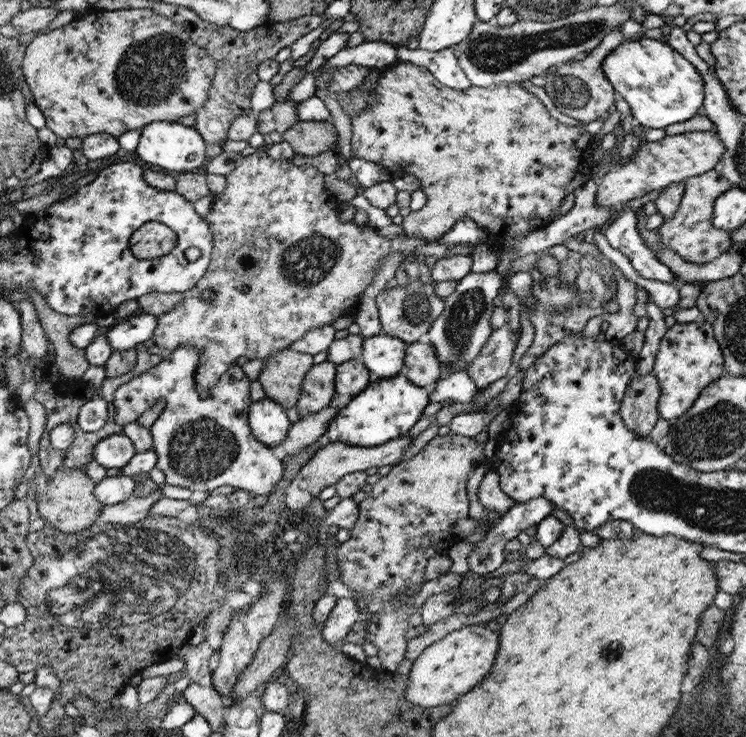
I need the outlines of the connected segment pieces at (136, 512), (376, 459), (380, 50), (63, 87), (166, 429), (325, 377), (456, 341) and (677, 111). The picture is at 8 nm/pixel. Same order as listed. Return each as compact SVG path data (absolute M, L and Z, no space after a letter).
M159 488L158 491L146 497L134 495L128 500L110 506L103 505L102 510L100 510L100 516L98 516L98 522L125 525L139 523L142 519L148 517L150 508L152 508L160 498L164 498L164 493L162 489Z
M404 437L390 440L387 443L375 447L354 446L348 443L331 442L319 448L316 454L304 466L301 472L298 472L292 479L286 489L285 503L290 511L300 512L304 506L308 506L311 500L318 497L320 492L328 486L334 486L343 476L364 472L370 468L386 470L397 466L405 456L406 450L412 444L412 438Z
M364 41L355 48L340 50L325 64L325 69L340 69L357 65L378 70L388 70L398 64L395 46L384 41Z
M130 8L130 9L119 9L113 11L101 11L94 9L87 10L86 12L83 12L83 14L77 15L77 17L73 19L73 21L63 26L62 28L56 28L54 30L50 30L48 33L36 35L36 37L34 37L33 40L29 42L27 56L24 56L24 67L23 67L24 76L27 76L29 89L32 91L34 97L33 100L34 105L38 106L38 108L42 110L42 113L44 113L44 118L46 119L46 127L50 128L50 130L52 130L56 134L56 136L64 138L65 140L67 138L83 139L86 136L99 135L100 133L106 133L107 135L118 137L121 134L124 134L124 132L140 129L150 123L155 123L158 121L177 122L180 116L188 116L188 114L195 114L195 112L198 111L199 108L202 107L205 102L207 102L208 98L210 98L212 79L215 78L215 72L216 72L215 68L216 64L214 58L212 58L212 56L210 56L210 54L207 53L206 49L202 49L201 47L195 44L195 41L191 39L191 33L189 33L187 29L185 29L180 25L175 24L172 20L164 17L161 14L154 12L154 9L150 8L138 8L138 9Z
M194 346L174 348L168 358L150 368L146 372L118 387L113 398L115 407L115 422L122 426L138 421L141 415L150 409L157 400L164 400L166 407L158 420L150 428L153 437L154 451L158 458L156 468L165 475L165 483L179 486L191 491L200 490L210 494L218 486L234 486L256 495L268 496L284 474L283 460L272 454L272 448L258 441L249 426L249 411L251 409L252 380L244 369L235 364L226 377L220 378L216 387L212 387L207 395L201 395L196 387L196 372L200 352Z
M330 361L314 364L304 376L297 407L307 414L327 408L337 394L336 387L334 387L336 368L337 364Z
M498 271L472 272L458 281L456 290L444 299L443 312L430 326L430 343L436 349L440 361L441 376L458 371L467 371L468 365L480 354L488 337L492 334L490 315L494 310L494 298L505 289L505 280Z
M649 37L620 45L603 61L603 69L615 92L628 102L635 122L665 129L698 115L704 102L704 79L682 54L668 43Z

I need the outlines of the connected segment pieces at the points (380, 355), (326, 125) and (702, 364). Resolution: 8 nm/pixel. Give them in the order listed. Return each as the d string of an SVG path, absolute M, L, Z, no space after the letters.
M379 330L365 331L362 344L364 366L378 378L392 378L404 371L404 356L410 343Z
M332 120L298 121L282 133L295 153L316 156L326 150L337 149L338 130Z
M700 315L694 322L676 323L668 328L656 352L652 373L661 388L657 412L668 422L683 416L710 383L725 374L724 353L715 339L711 324Z

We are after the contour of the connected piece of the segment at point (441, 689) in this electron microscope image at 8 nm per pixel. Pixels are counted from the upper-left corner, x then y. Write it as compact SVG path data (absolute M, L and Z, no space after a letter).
M485 624L466 625L448 633L444 638L430 644L413 661L408 676L404 698L419 707L437 707L454 704L460 696L470 693L488 672L492 672L498 654L500 635Z

